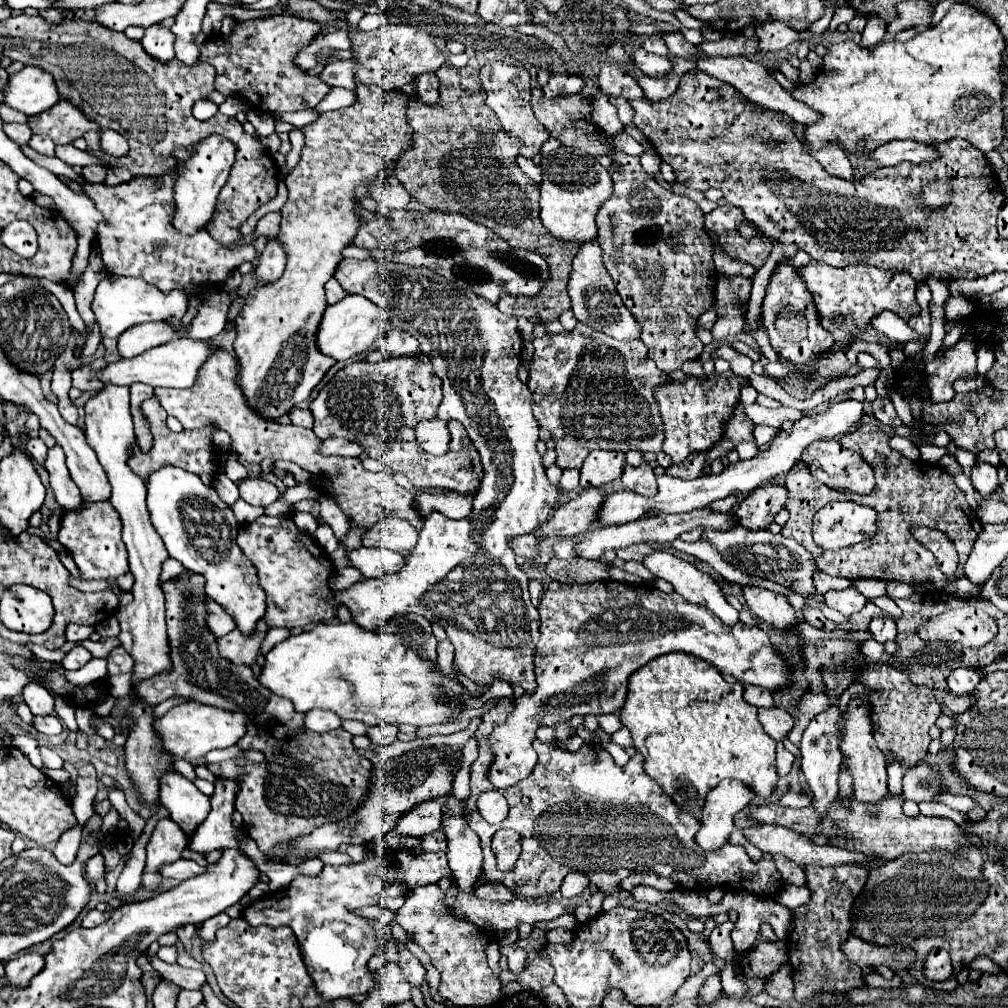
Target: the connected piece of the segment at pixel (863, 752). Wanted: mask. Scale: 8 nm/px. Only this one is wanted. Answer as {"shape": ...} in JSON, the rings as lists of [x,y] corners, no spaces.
{"shape":[[[853,696],[847,704],[847,708],[841,712],[843,714],[843,738],[841,738],[841,752],[843,752],[843,764],[853,776],[855,792],[853,798],[859,802],[869,802],[877,804],[887,796],[887,762],[883,752],[879,752],[875,740],[873,740],[873,730],[871,730],[871,720],[869,720],[869,702],[863,698]]]}

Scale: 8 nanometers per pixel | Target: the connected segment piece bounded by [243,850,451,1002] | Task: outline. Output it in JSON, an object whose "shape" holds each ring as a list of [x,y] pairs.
{"shape":[[[387,850],[383,859],[375,856],[373,860],[365,860],[361,864],[325,866],[323,872],[319,876],[313,876],[313,878],[297,876],[291,882],[291,886],[285,890],[285,894],[277,894],[273,898],[271,898],[271,894],[267,894],[267,896],[251,902],[243,910],[243,920],[247,924],[251,924],[251,926],[259,926],[259,924],[289,926],[293,930],[293,934],[297,936],[297,940],[299,940],[307,972],[311,974],[319,996],[325,1002],[333,1002],[337,998],[349,998],[349,996],[355,996],[355,994],[367,994],[367,992],[379,988],[377,974],[373,974],[367,968],[369,958],[375,952],[379,952],[379,934],[367,924],[367,920],[363,916],[357,916],[351,910],[379,902],[381,900],[379,896],[383,894],[383,880],[387,884],[387,890],[395,888],[397,894],[405,894],[405,892],[409,892],[409,890],[413,890],[417,886],[435,884],[443,876],[451,878],[451,870],[449,870],[448,860],[444,852],[427,852],[427,854],[419,856],[419,854],[415,854],[415,850]]]}

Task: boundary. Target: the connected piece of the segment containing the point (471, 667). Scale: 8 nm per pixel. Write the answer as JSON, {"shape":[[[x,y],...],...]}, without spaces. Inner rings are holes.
{"shape":[[[341,260],[333,278],[343,286],[347,294],[359,294],[375,302],[387,312],[387,318],[393,322],[395,328],[409,332],[419,340],[421,354],[429,356],[435,374],[443,380],[443,402],[437,410],[437,418],[441,422],[459,420],[465,426],[469,438],[481,454],[485,476],[481,480],[479,494],[475,494],[473,512],[467,518],[449,520],[443,514],[433,512],[425,518],[417,546],[397,574],[359,580],[343,592],[333,590],[331,604],[335,604],[335,608],[347,606],[353,622],[363,630],[381,630],[389,620],[399,614],[421,614],[429,622],[433,614],[433,620],[445,628],[447,638],[455,646],[455,662],[463,676],[475,680],[477,684],[483,684],[485,688],[491,686],[493,678],[501,678],[511,686],[521,686],[523,690],[533,692],[533,656],[535,644],[539,640],[539,614],[529,600],[529,578],[523,570],[519,570],[509,542],[515,536],[535,532],[549,518],[549,514],[559,504],[561,488],[549,484],[541,454],[535,450],[539,424],[531,410],[531,392],[527,384],[517,378],[523,348],[517,318],[505,316],[495,304],[483,298],[461,296],[455,284],[431,272],[429,268],[403,264],[387,264],[381,268],[381,264],[377,264],[375,260]],[[483,396],[487,402],[491,402],[493,412],[483,412]],[[479,554],[485,554],[489,558],[489,566],[477,564]]]}

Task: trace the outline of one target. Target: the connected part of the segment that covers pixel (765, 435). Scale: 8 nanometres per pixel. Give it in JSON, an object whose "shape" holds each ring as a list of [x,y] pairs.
{"shape":[[[755,426],[755,444],[763,446],[767,442],[771,442],[771,438],[775,438],[777,430],[771,426]]]}

